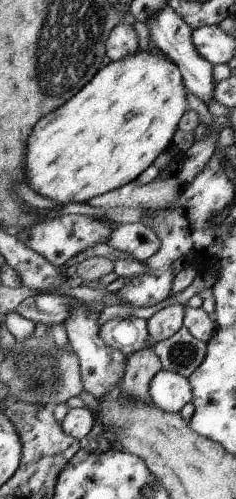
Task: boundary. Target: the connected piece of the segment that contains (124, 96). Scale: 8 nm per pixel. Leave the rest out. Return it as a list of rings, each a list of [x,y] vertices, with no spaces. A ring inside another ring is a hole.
[[[138,50],[137,53],[131,56],[125,56],[123,60],[117,62],[109,62],[95,73],[95,76],[91,77],[89,82],[85,83],[85,86],[81,87],[80,91],[77,91],[71,100],[67,100],[63,106],[59,106],[51,116],[47,118],[41,118],[37,122],[37,128],[33,128],[33,134],[29,134],[29,142],[27,142],[27,160],[25,160],[25,179],[24,182],[28,188],[31,188],[33,192],[43,196],[49,200],[54,201],[56,204],[65,205],[68,202],[79,202],[79,204],[86,203],[94,196],[105,194],[110,190],[121,188],[125,184],[133,181],[145,168],[152,164],[153,160],[166,150],[170,146],[171,139],[177,130],[177,122],[179,118],[185,114],[187,110],[185,100],[185,90],[183,90],[183,81],[179,72],[179,69],[173,62],[170,61],[165,55],[161,55],[158,50],[154,50],[154,54],[148,54]]]

